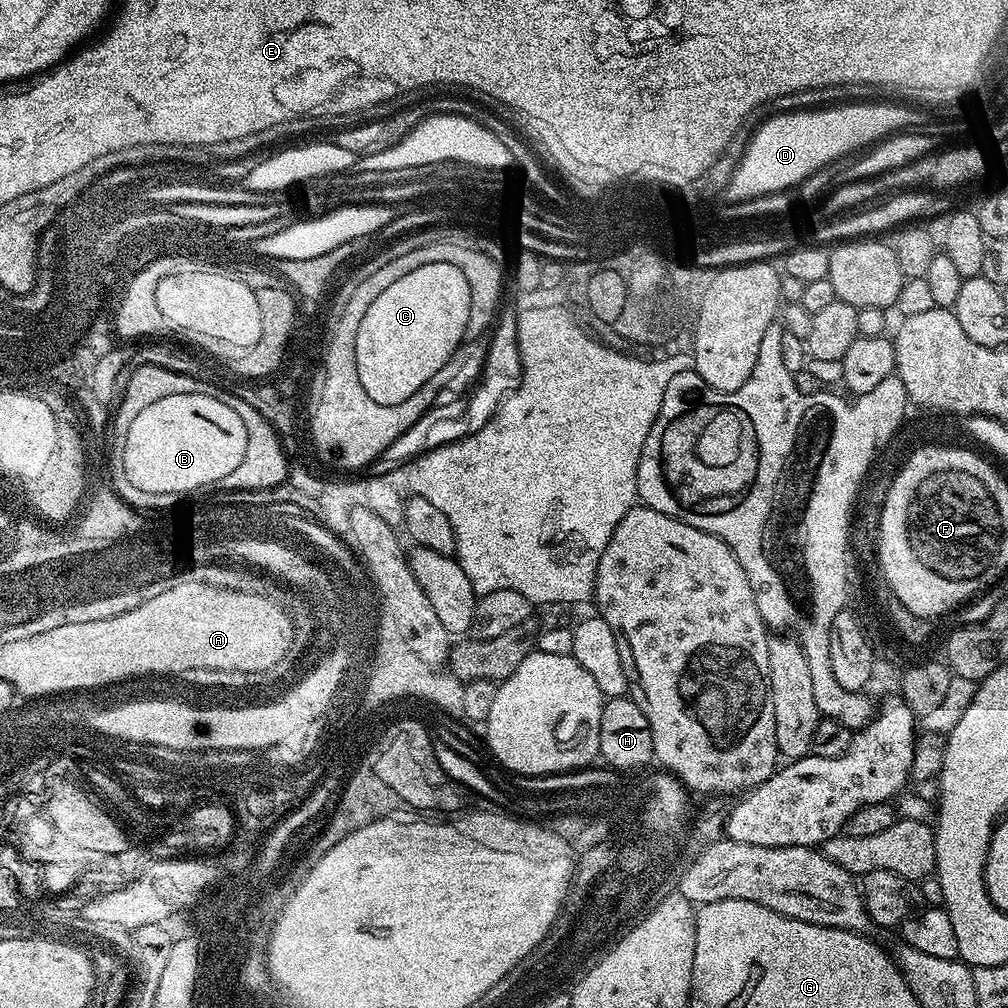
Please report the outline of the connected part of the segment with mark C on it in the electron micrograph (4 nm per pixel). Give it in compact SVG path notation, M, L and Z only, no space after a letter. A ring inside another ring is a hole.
M424 262L416 270L402 274L402 278L394 282L370 303L357 332L357 368L358 378L362 382L362 390L374 398L374 402L397 404L406 402L414 390L423 388L457 348L465 343L464 331L467 318L470 316L470 286L458 266L448 262Z

